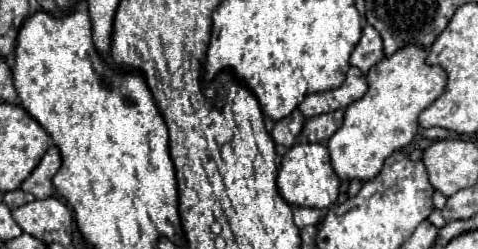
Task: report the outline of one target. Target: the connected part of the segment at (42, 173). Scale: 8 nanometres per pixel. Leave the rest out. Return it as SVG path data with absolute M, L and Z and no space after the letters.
M50 147L48 153L42 157L42 161L38 163L38 167L32 171L32 175L22 183L22 191L32 193L36 199L46 199L54 195L54 185L52 185L52 177L56 175L58 167L60 167L60 153L56 147Z

